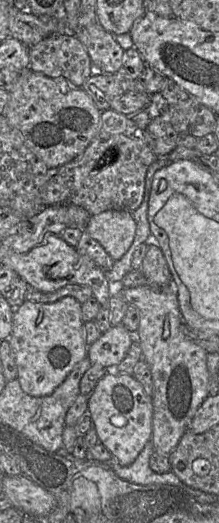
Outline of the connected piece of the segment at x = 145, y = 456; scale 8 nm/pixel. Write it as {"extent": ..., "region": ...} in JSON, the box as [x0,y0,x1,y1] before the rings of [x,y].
{"extent":[108,439,183,488],"region":[[[151,439],[146,443],[136,460],[128,466],[121,466],[113,457],[108,461],[114,473],[121,479],[133,484],[170,484],[183,488],[183,483],[178,481],[178,477],[170,470],[167,473],[158,474],[149,467],[149,459],[154,451]]]}

